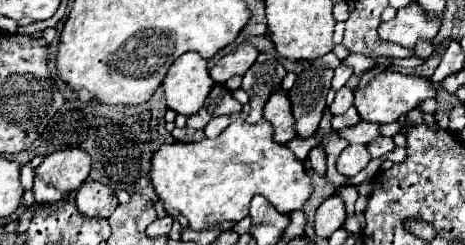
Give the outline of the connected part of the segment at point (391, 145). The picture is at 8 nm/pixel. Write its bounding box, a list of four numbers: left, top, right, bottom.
[367,136,395,158]

